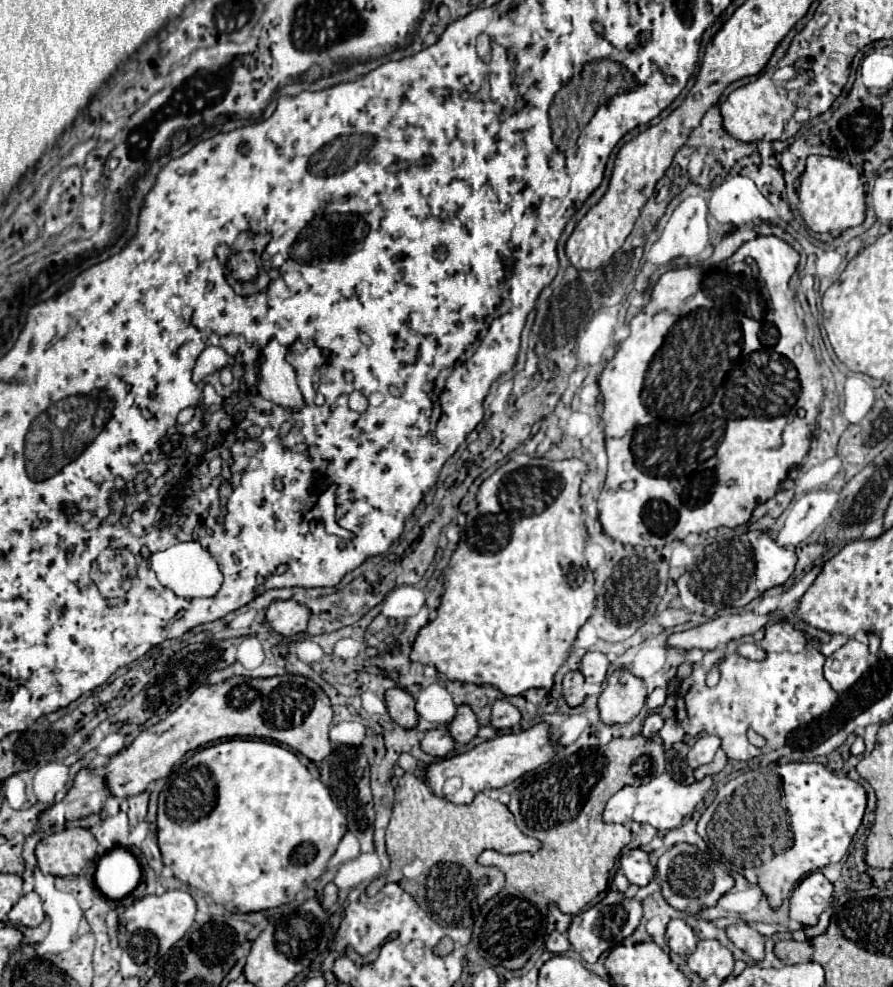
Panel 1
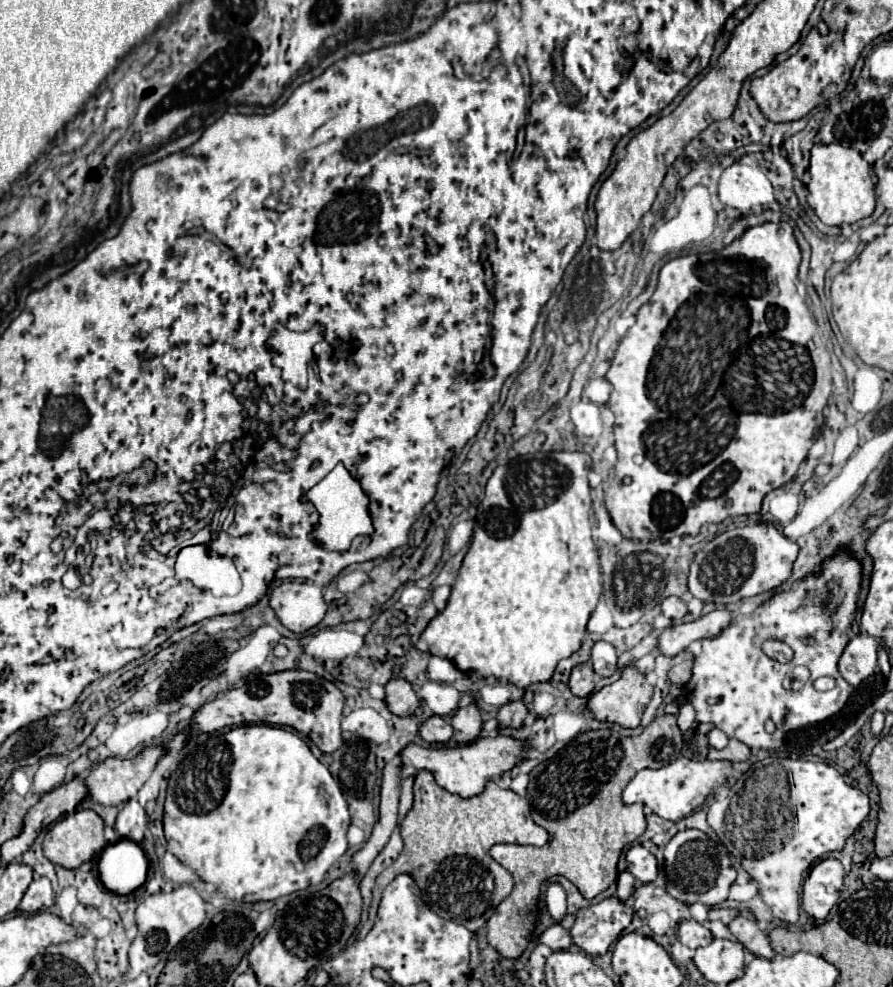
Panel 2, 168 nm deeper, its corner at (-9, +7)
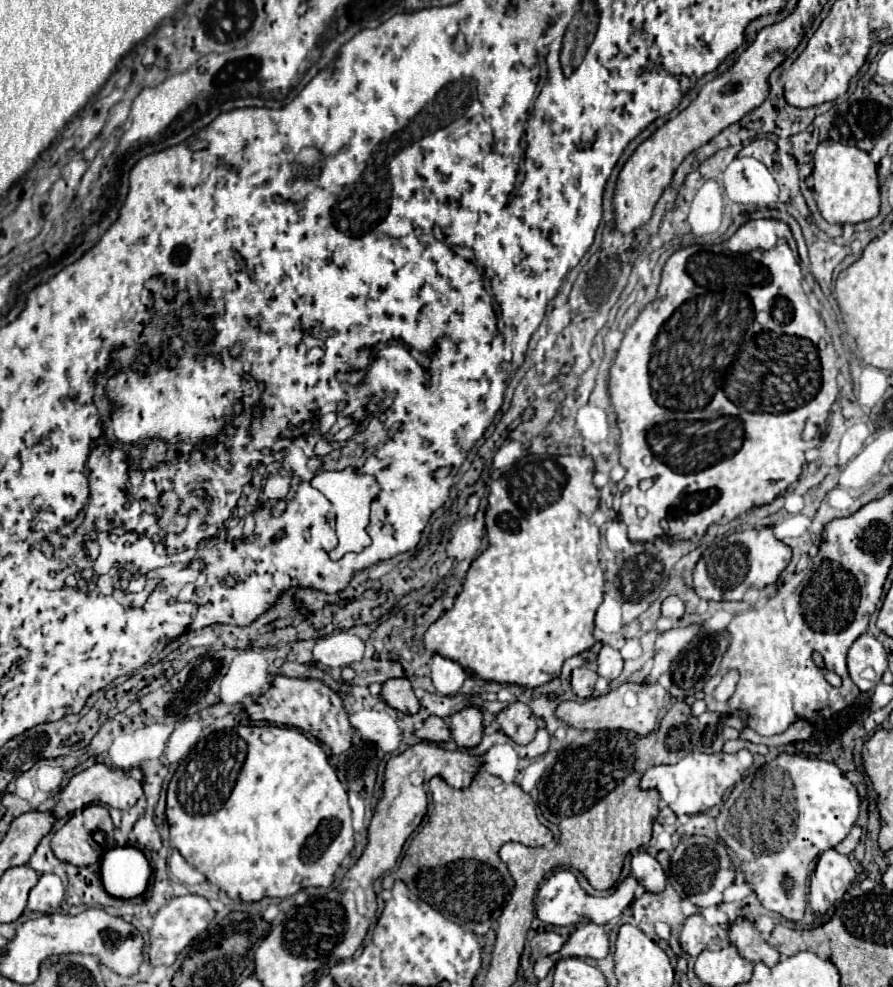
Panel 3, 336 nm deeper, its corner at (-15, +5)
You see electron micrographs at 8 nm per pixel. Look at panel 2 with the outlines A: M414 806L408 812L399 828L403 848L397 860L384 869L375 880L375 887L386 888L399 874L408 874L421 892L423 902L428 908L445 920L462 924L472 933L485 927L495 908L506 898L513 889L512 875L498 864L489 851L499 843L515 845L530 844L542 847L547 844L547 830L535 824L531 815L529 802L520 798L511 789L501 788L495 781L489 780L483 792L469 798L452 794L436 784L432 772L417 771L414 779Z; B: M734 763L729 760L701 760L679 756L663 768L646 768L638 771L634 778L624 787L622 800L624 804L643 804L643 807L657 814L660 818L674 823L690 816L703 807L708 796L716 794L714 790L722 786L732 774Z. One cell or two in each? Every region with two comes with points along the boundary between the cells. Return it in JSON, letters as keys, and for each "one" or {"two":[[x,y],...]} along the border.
{"A":"one","B":"one"}

